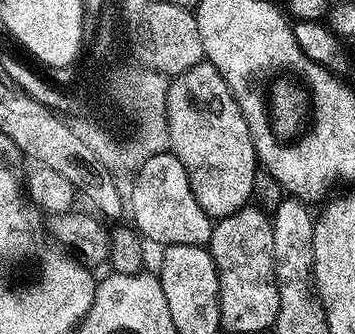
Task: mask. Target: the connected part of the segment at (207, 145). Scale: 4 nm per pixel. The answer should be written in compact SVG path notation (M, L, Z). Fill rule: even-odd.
M208 61L196 63L191 69L187 69L182 75L176 76L172 80L173 83L169 87L169 91L164 92L165 97L165 129L167 132L168 150L183 165L183 169L187 171L187 181L191 183L191 193L195 195L195 201L199 201L199 205L208 213L210 219L216 221L227 217L231 213L235 213L241 207L246 206L252 200L253 186L255 185L255 173L259 169L257 162L257 154L253 148L251 141L251 133L247 129L247 121L243 117L243 113L239 109L239 105L235 101L235 97L231 93L231 89L227 85L227 81L223 81L223 77L219 73L219 69L212 67Z

